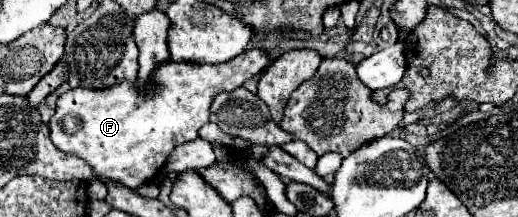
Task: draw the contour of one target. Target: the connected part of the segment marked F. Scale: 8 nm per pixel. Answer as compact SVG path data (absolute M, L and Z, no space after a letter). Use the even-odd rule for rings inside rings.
M250 50L224 64L166 62L152 74L154 90L148 92L128 82L106 90L74 88L56 102L56 112L48 122L50 138L58 150L92 164L98 178L136 188L154 180L176 146L198 138L198 130L208 122L210 104L220 92L236 90L266 66L268 56L262 50Z

